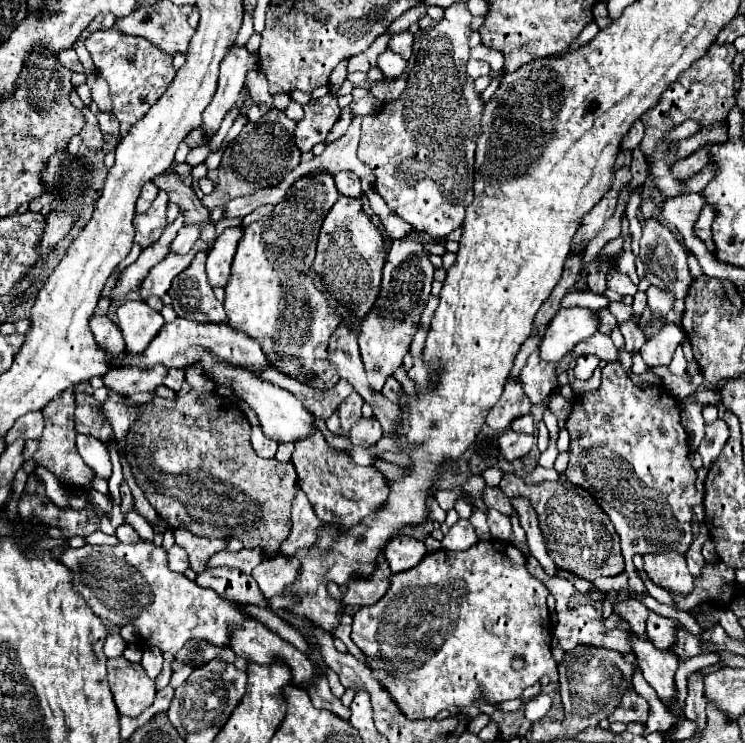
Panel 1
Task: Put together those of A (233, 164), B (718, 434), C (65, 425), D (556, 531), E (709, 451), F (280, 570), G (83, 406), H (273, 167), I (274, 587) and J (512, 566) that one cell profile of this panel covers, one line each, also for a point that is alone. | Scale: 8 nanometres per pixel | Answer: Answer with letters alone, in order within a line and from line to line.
A H
B E
C
D
F I
G
J

